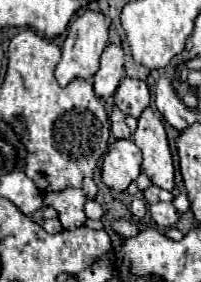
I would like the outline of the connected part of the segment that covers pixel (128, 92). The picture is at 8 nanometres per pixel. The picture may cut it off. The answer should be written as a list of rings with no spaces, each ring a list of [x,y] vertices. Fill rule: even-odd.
[[[125,77],[115,91],[115,105],[135,119],[141,117],[143,109],[149,107],[149,87],[145,81]]]

